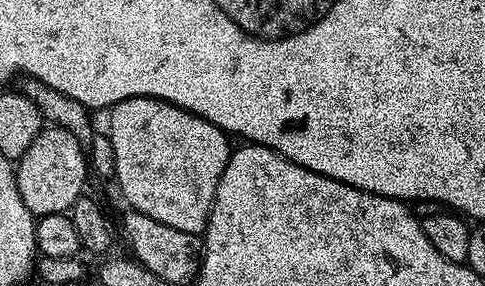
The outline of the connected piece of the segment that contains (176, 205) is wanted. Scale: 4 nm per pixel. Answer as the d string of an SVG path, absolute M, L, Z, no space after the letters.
M155 97L124 99L109 110L108 116L108 136L112 151L116 151L114 177L116 182L118 181L119 191L126 196L126 201L130 204L127 206L133 212L156 219L156 223L168 223L168 227L176 227L176 231L201 234L214 205L220 175L224 175L224 167L232 152L228 134L220 127L208 123L208 119L197 117L195 113Z

